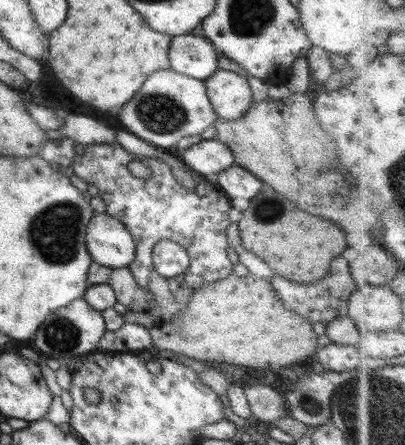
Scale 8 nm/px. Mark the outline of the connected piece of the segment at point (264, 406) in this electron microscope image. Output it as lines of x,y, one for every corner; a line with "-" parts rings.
268,383
246,386
242,392
249,405
250,419
268,423
288,412
281,396

